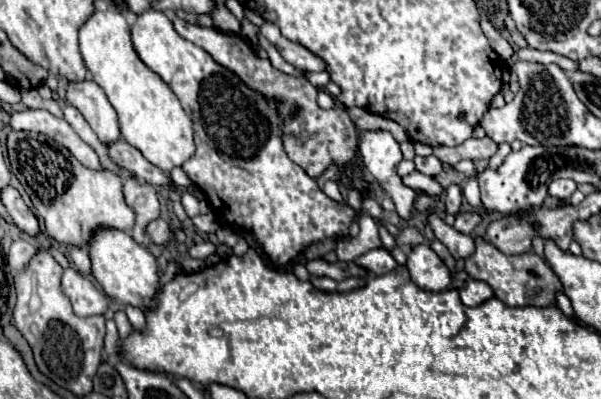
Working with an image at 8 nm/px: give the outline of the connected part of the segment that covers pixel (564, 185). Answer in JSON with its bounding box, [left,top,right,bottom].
[549,179,577,201]

